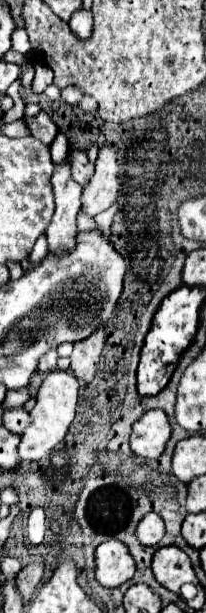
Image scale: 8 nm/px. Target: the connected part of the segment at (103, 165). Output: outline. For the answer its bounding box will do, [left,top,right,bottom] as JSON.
[83,145,119,217]

